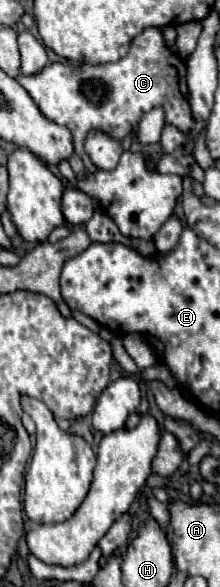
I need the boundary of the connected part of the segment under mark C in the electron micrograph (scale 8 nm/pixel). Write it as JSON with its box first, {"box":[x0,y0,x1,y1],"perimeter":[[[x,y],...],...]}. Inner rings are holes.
{"box":[17,27,192,169],"perimeter":[[[149,27],[133,37],[127,55],[115,63],[49,63],[35,75],[17,75],[17,81],[27,89],[49,121],[71,131],[75,153],[83,159],[87,169],[89,159],[83,151],[83,139],[89,129],[109,129],[111,137],[123,141],[139,119],[157,105],[163,105],[167,111],[167,123],[173,123],[179,129],[189,129],[192,116],[186,72],[186,62],[165,47],[161,29]]]}

